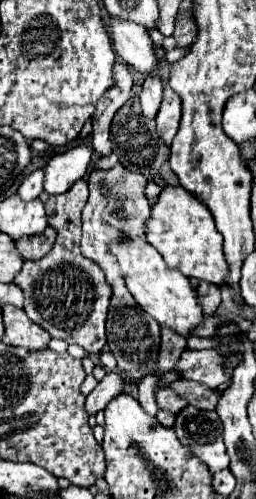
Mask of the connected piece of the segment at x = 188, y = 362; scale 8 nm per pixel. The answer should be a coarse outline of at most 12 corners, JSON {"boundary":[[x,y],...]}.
{"boundary":[[186,348],[184,378],[218,388],[230,378],[218,350]]}

